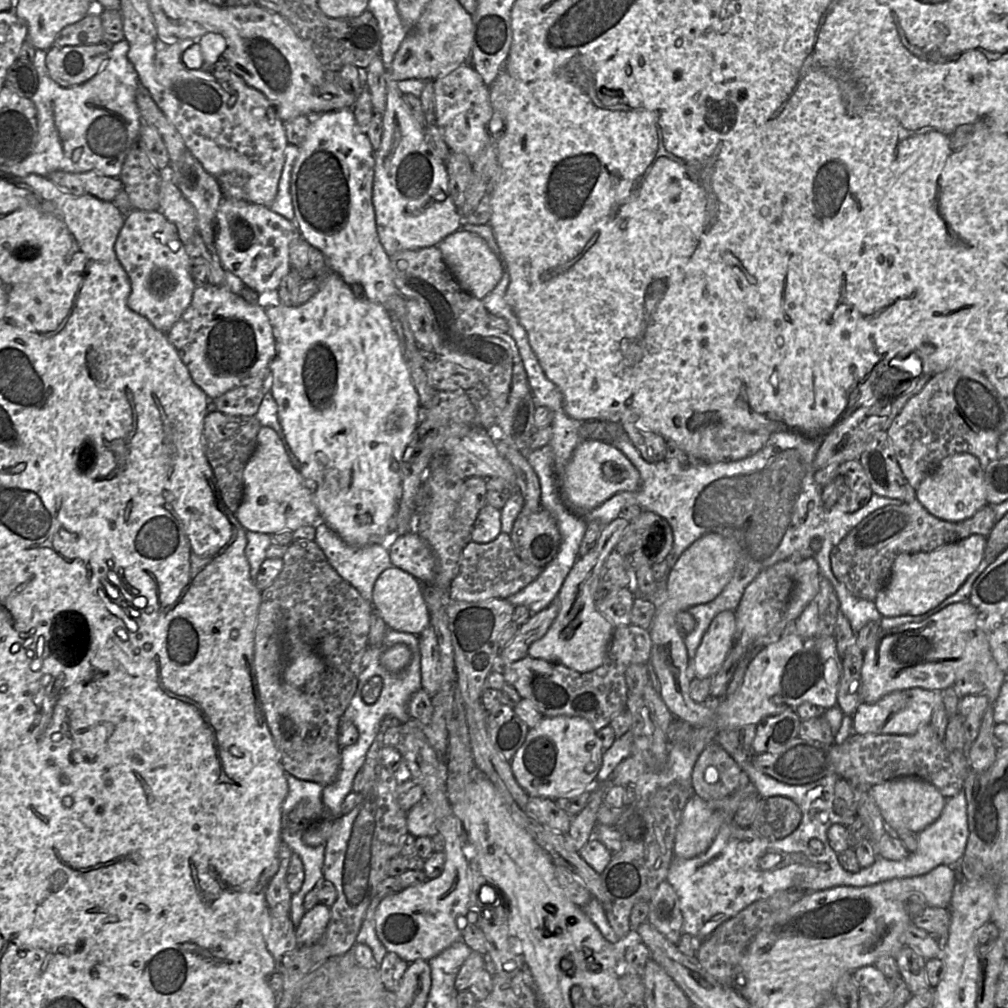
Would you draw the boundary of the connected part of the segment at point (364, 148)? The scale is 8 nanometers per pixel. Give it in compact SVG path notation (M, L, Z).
M352 108L312 117L293 166L290 193L297 229L306 242L322 252L327 271L339 275L350 286L360 284L366 299L386 307L387 300L397 292L397 288L389 256L379 240L376 227L373 206L375 152L366 133L359 130Z

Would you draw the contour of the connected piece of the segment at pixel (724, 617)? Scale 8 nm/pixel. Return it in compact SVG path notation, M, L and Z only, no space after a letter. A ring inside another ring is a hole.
M735 611L720 612L711 621L691 660L692 678L712 678L724 663L736 629Z

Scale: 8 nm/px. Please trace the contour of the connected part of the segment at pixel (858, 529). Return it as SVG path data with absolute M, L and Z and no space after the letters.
M916 499L901 505L885 506L864 518L834 547L830 554L831 568L835 577L854 596L874 602L886 585L899 554L931 552L973 534L987 537L995 524L995 513L990 505L985 505L972 517L959 522L944 521L933 516Z

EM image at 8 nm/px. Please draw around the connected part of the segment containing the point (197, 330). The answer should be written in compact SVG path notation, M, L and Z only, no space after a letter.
M197 284L192 301L167 333L191 378L209 400L241 386L262 387L276 354L266 309L246 302L226 285Z

